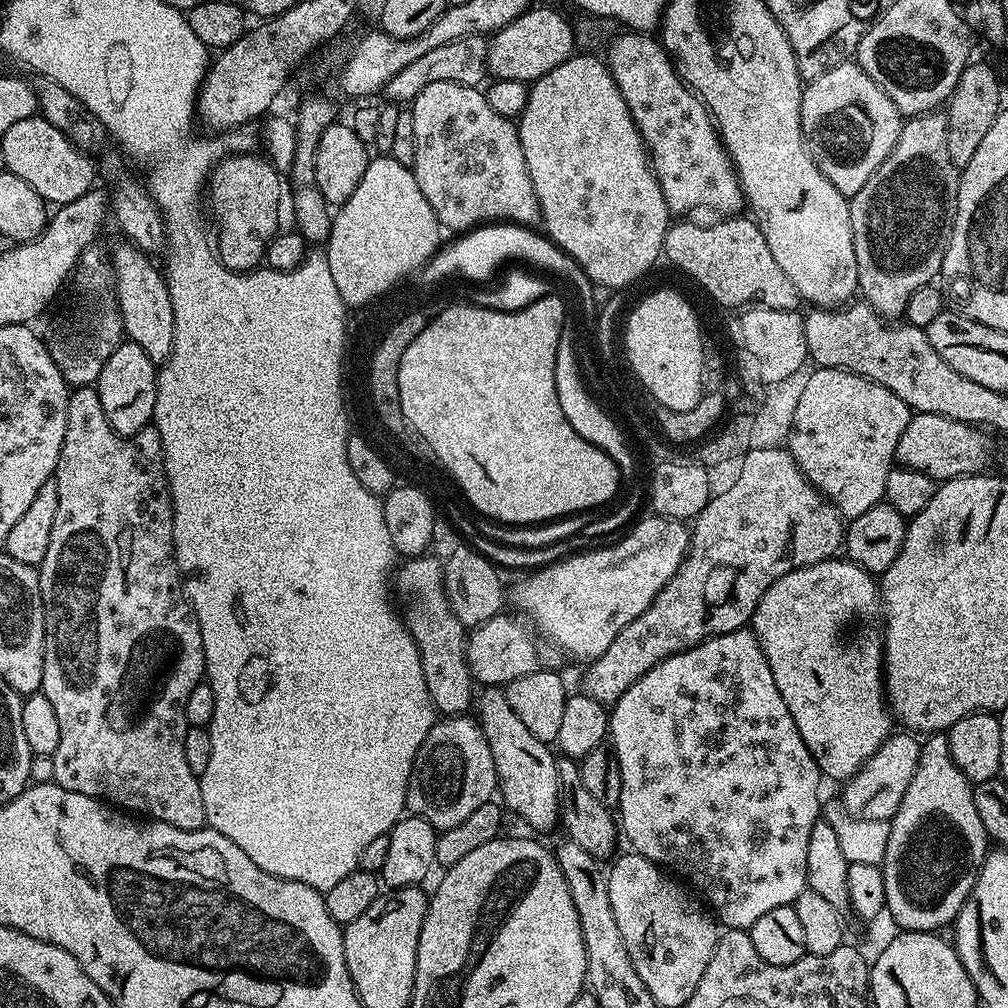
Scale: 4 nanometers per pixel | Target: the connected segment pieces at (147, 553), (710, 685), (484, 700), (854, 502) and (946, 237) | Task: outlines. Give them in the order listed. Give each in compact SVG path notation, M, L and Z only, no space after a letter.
M95 387L72 388L66 406L66 434L62 438L54 479L58 486L58 511L54 518L54 530L50 530L46 558L42 558L38 566L40 593L44 603L44 673L40 691L50 698L50 706L54 706L54 714L58 714L60 731L58 750L51 756L54 781L74 794L86 794L117 809L161 820L163 824L181 828L183 832L203 828L206 821L200 778L198 773L190 770L190 762L186 762L184 739L190 727L186 718L186 700L190 698L194 686L205 679L204 647L196 611L184 595L184 582L180 578L180 567L176 564L176 548L172 544L172 492L168 489L168 475L164 469L162 438L155 426L138 430L133 436L119 436L110 422L106 422L106 414Z
M743 627L730 634L712 636L709 640L703 640L693 648L674 654L646 670L646 674L642 674L642 678L638 678L638 682L634 682L634 686L630 686L630 690L626 690L626 694L622 694L622 698L618 698L615 704L611 705L610 743L622 770L618 828L623 839L625 836L632 843L629 844L631 851L645 856L650 862L660 865L661 869L675 874L681 881L691 885L697 893L700 891L708 899L707 907L725 929L751 929L752 924L758 922L758 918L762 918L762 914L769 910L787 904L795 905L798 894L804 891L808 883L806 846L810 846L810 830L814 830L817 820L822 816L822 773L810 750L802 742L802 734L798 734L798 726L794 726L794 718L790 718L790 710L786 710L782 694L778 694L774 674L770 674L770 662L752 631Z
M488 686L479 693L475 701L475 711L480 711L478 723L486 742L490 746L490 758L494 758L494 770L498 781L498 796L503 807L509 813L521 816L532 828L537 828L540 832L548 832L552 827L557 827L560 819L560 783L558 782L558 770L556 769L557 757L552 756L552 748L543 744L534 734L530 734L529 728L519 720L518 714L514 714L514 709L510 706L510 698L507 691L500 686Z
M817 367L809 371L795 396L797 409L794 410L791 435L786 440L786 447L794 462L798 462L809 482L840 509L841 516L851 518L866 514L870 506L884 500L886 478L894 467L898 440L912 421L912 409L906 406L906 402L902 402L902 398L898 398L898 394L886 390L886 386L868 380L865 376L844 372L841 368Z
M940 110L905 119L900 125L900 137L894 150L890 150L882 166L870 174L870 182L848 201L854 258L858 262L858 292L863 303L885 318L903 317L910 294L941 275L940 267L952 237L952 223L956 221L961 174L961 169L950 162L950 150L946 150L947 129L947 115Z

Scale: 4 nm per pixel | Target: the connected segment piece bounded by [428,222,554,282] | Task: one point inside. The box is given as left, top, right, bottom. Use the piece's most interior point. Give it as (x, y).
(478, 253)

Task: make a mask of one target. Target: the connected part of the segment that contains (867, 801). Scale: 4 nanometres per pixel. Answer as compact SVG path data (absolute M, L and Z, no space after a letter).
M911 731L898 732L885 740L884 745L843 785L842 807L851 816L891 821L892 815L898 810L902 794L906 794L906 786L910 786L910 780L918 770L921 745L921 741Z

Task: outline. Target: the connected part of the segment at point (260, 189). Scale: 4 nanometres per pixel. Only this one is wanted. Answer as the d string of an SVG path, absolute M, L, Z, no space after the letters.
M228 154L212 170L206 185L206 204L216 211L216 232L214 228L214 251L232 272L250 272L264 264L264 252L269 242L281 231L280 224L280 180L272 161L257 154Z

